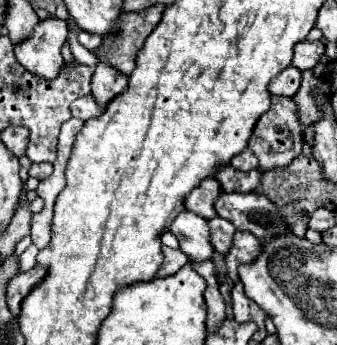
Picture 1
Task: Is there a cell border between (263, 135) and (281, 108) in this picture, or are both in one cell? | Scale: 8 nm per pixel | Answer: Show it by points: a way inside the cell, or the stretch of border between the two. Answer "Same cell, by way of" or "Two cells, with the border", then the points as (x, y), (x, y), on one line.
Same cell, by way of (274, 120)

